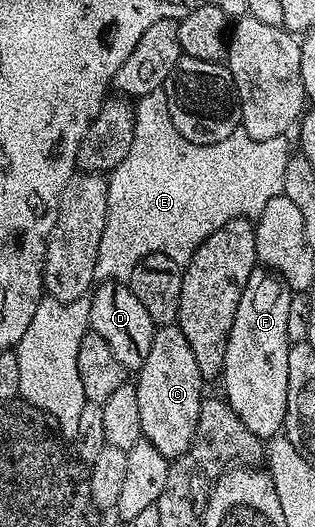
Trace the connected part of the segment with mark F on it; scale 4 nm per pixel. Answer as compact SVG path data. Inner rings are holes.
M255 268L252 276L248 276L248 284L244 284L244 292L240 296L240 304L236 304L236 320L232 320L232 332L228 336L228 352L224 356L224 368L220 379L221 385L226 385L225 401L236 412L236 416L240 416L240 420L244 424L244 428L248 428L248 432L254 434L255 439L269 440L279 433L286 425L286 405L288 404L288 352L291 348L291 342L288 340L288 300L291 291L286 283L278 276L266 268Z

